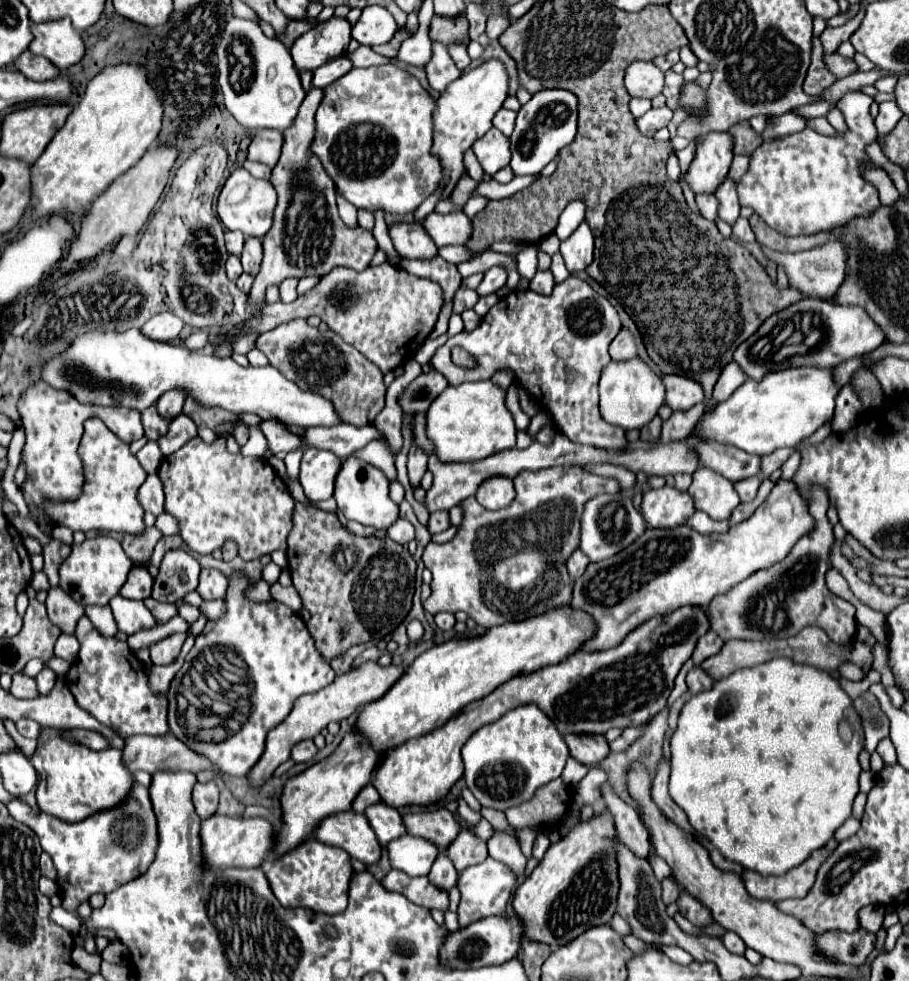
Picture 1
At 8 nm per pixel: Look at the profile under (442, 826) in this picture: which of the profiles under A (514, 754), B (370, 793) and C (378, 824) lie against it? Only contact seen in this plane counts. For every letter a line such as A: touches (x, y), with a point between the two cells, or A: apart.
A: apart
B: apart
C: touches (404, 825)

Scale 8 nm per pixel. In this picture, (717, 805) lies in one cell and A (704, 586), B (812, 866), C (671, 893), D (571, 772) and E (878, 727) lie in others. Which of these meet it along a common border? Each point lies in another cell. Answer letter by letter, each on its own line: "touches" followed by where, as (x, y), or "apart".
A: apart
B: touches (790, 868)
C: apart
D: apart
E: touches (860, 722)

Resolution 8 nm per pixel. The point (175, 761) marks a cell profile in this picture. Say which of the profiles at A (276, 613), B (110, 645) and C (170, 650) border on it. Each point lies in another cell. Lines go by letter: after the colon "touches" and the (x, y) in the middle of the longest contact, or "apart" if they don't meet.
A: touches (193, 750)
B: touches (146, 734)
C: apart

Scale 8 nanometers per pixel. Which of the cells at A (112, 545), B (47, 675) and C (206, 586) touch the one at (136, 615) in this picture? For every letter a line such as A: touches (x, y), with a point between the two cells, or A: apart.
A: touches (111, 598)
B: apart
C: apart

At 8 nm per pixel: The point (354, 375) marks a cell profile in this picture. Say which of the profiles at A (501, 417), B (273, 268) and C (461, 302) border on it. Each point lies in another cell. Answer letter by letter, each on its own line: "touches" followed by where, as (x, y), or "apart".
A: apart
B: apart
C: apart

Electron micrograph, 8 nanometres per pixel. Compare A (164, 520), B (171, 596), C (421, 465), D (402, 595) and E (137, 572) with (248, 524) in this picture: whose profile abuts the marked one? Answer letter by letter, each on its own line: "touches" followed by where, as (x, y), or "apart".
A: touches (173, 518)
B: touches (190, 550)
C: apart
D: touches (292, 525)
E: apart

